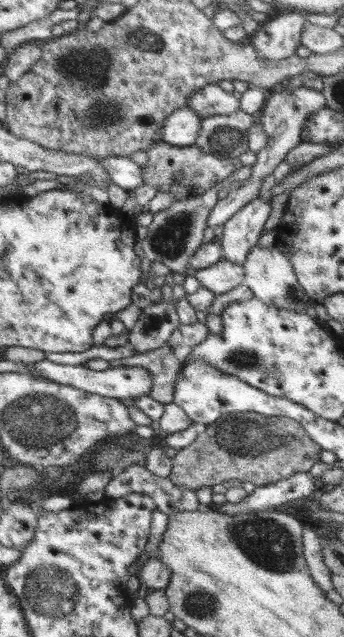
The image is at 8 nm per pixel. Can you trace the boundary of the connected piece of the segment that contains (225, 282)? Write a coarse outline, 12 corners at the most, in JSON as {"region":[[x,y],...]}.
{"region":[[222,259],[194,269],[202,287],[220,295],[242,284],[243,265]]}

